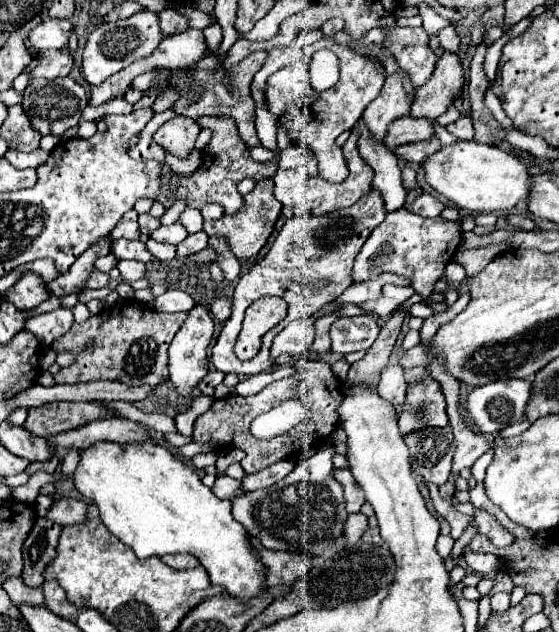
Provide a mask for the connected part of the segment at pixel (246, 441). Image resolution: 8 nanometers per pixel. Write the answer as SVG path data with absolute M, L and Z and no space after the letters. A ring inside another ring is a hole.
M293 376L287 378L287 380L277 380L277 382L271 382L269 386L265 386L259 394L255 396L229 396L229 398L221 398L221 400L215 400L213 406L201 414L197 420L195 420L195 432L193 432L193 442L203 442L203 444L217 444L219 448L241 448L247 456L239 462L243 466L243 470L247 474L251 472L259 472L275 462L279 462L281 458L287 458L291 454L295 454L295 446L297 446L297 438L295 438L295 428L291 428L287 434L279 436L279 438L273 438L273 440L257 440L253 438L253 434L249 432L249 426L251 422L275 408L277 404L285 402L285 400L291 400L293 392L291 392L291 386L293 386Z

